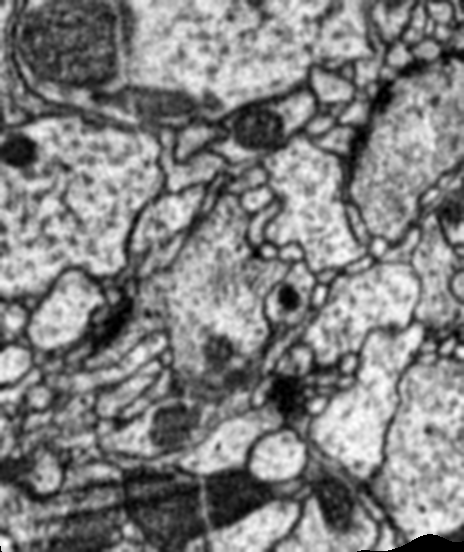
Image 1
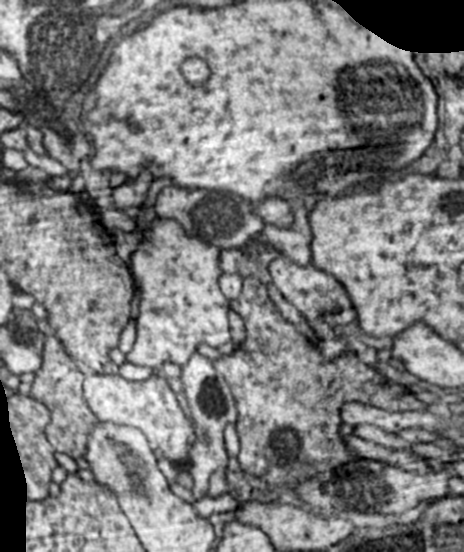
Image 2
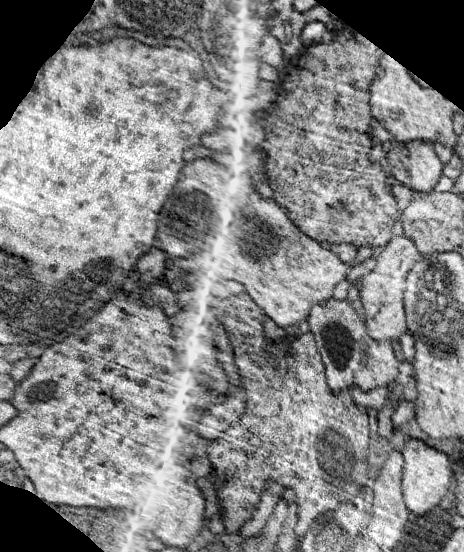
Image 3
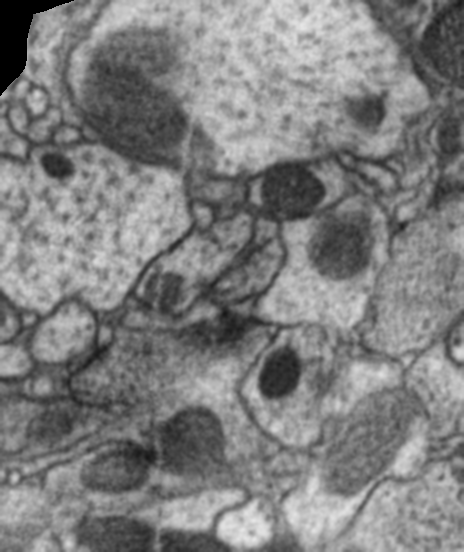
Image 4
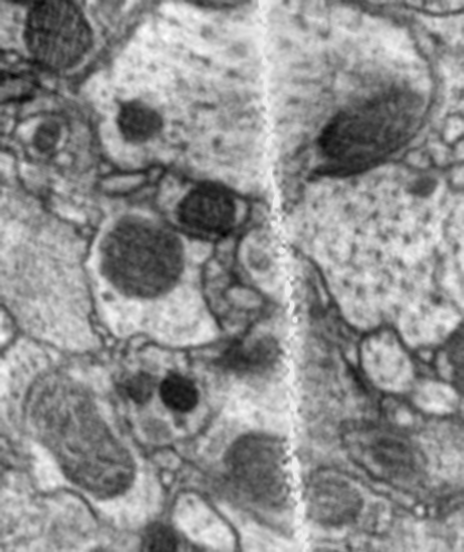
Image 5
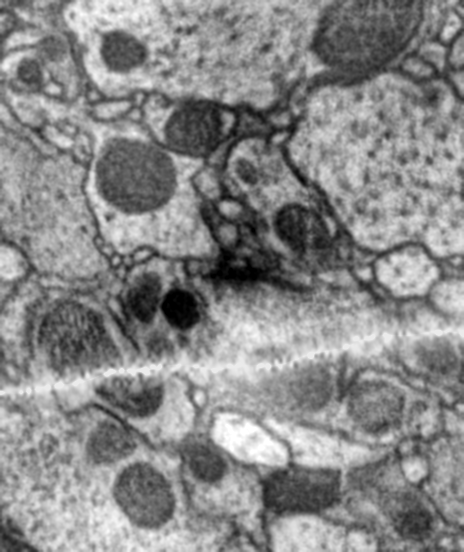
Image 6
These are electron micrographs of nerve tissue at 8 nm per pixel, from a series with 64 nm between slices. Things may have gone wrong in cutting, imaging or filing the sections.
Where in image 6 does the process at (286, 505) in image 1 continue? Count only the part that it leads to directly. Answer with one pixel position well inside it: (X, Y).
(305, 544)

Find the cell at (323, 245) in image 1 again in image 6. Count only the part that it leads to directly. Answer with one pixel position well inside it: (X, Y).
(141, 189)

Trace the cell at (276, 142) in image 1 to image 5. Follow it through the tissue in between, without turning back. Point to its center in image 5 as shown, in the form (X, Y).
(208, 212)

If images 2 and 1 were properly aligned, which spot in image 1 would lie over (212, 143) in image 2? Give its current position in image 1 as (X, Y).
(244, 54)

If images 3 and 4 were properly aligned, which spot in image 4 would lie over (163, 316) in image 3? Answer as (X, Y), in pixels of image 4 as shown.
(186, 230)

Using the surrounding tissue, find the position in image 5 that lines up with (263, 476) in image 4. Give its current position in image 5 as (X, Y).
(190, 474)

